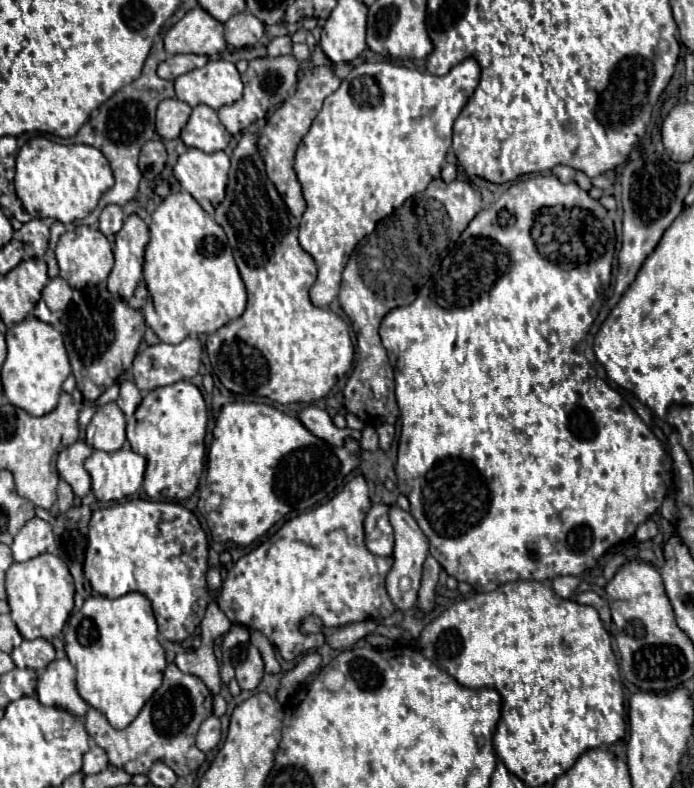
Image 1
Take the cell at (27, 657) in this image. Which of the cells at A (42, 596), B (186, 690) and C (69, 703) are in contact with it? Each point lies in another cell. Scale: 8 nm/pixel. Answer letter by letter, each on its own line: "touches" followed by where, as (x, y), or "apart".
A: touches (36, 638)
B: apart
C: touches (47, 665)

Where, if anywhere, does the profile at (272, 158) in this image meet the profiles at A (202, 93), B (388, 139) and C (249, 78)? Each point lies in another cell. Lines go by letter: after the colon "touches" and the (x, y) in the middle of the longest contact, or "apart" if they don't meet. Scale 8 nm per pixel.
A: apart
B: touches (298, 146)
C: touches (292, 91)

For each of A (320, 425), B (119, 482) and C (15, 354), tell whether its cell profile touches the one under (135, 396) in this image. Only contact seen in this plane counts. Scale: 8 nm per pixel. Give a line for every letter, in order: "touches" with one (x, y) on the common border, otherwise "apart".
A: apart
B: apart
C: apart

